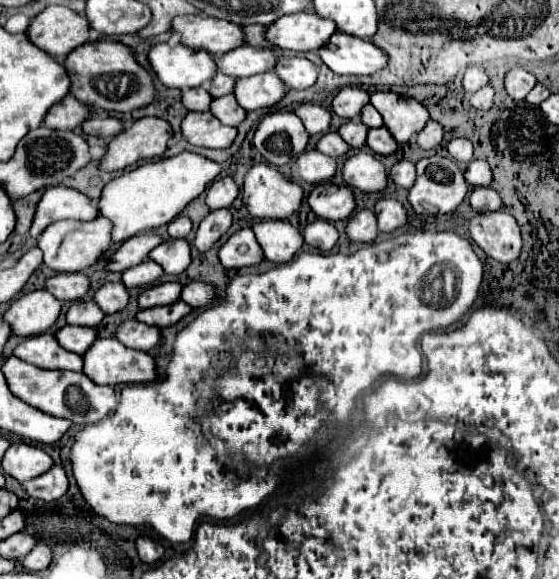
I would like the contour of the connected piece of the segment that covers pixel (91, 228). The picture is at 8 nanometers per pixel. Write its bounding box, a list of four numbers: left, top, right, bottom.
[38,216,112,272]

